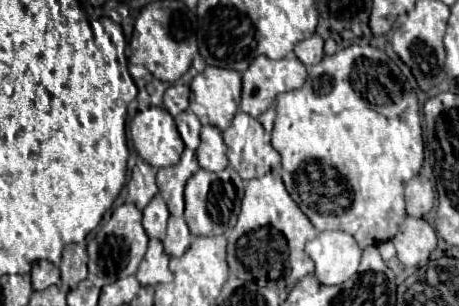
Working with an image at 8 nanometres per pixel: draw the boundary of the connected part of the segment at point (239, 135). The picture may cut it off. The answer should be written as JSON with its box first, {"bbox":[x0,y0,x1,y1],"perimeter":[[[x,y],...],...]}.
{"bbox":[223,111,281,198],"perimeter":[[[239,111],[235,115],[233,123],[223,131],[223,139],[227,143],[227,167],[223,171],[227,171],[231,175],[241,198],[247,183],[253,177],[263,177],[265,173],[269,173],[273,167],[277,167],[281,163],[279,153],[271,147],[271,135],[263,129],[263,125],[255,117],[247,115],[243,111]]]}

